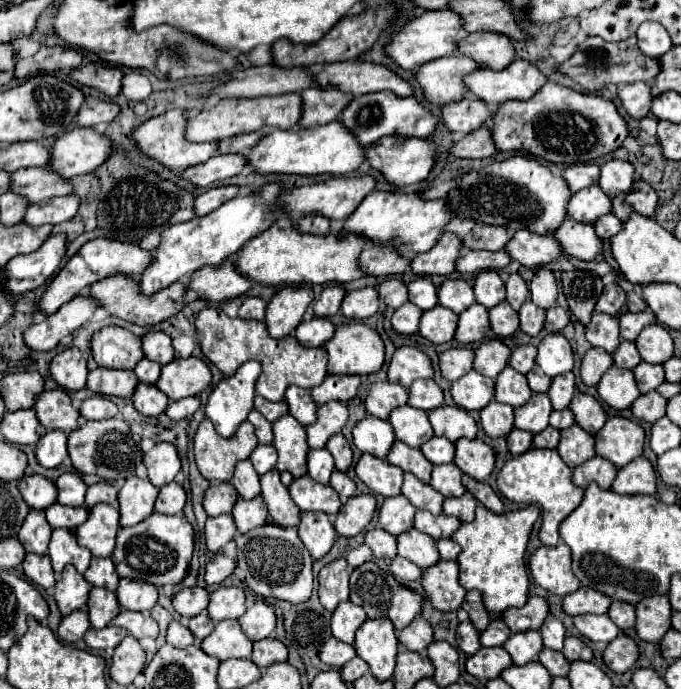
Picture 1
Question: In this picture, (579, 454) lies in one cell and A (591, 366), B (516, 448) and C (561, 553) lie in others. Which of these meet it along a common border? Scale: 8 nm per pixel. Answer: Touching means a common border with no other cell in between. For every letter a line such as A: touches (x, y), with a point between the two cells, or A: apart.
A: apart
B: apart
C: apart

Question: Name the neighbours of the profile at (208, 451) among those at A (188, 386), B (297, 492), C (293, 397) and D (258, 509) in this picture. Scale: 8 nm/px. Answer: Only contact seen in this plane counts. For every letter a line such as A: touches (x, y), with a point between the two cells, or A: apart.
A: apart
B: apart
C: apart
D: apart

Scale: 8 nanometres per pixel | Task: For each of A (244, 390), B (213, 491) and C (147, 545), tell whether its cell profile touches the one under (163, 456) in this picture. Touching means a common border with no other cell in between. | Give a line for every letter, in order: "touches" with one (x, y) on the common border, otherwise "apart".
A: apart
B: apart
C: apart

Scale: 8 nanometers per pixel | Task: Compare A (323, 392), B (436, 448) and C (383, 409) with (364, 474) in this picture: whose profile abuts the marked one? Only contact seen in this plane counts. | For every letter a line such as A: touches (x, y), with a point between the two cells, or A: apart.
A: apart
B: apart
C: apart

